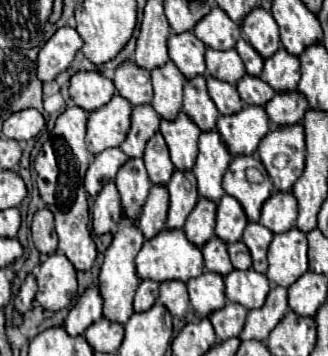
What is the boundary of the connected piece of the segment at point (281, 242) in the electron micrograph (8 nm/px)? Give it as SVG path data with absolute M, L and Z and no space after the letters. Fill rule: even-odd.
M293 226L283 234L275 234L267 258L269 258L269 272L267 272L269 282L285 288L291 286L295 278L299 278L309 270L305 232Z

